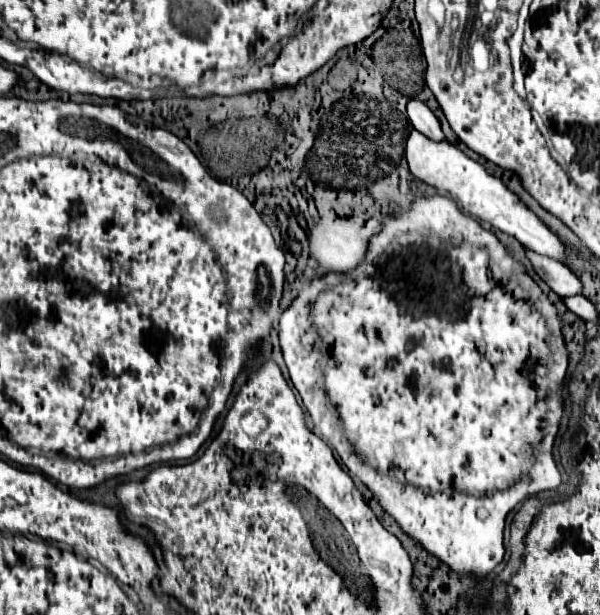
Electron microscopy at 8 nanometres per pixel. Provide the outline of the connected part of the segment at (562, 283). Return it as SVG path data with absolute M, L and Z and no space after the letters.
M526 250L528 252L528 258L530 262L534 264L538 276L562 298L568 298L568 296L576 296L576 294L582 294L582 282L580 278L564 264L560 262L554 262L546 256L540 256L540 254L534 254L532 250Z

